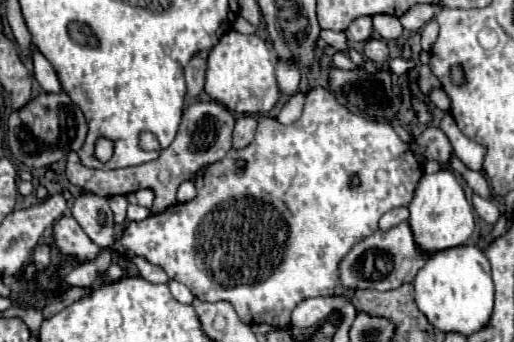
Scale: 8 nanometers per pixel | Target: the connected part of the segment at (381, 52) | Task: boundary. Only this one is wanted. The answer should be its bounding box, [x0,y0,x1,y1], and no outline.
[363,37,389,65]

